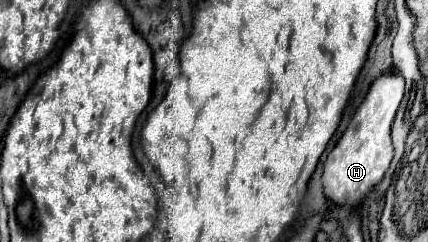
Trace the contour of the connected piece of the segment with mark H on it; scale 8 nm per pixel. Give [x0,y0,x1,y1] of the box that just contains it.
[322,70,404,208]

